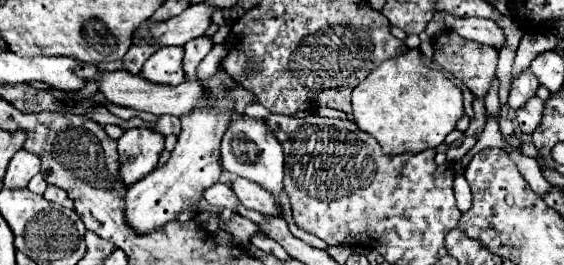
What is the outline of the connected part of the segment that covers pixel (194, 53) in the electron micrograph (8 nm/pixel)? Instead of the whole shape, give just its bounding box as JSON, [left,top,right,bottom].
[184,36,214,80]

